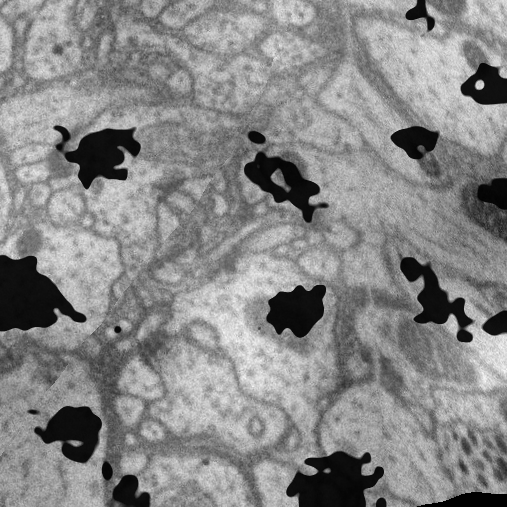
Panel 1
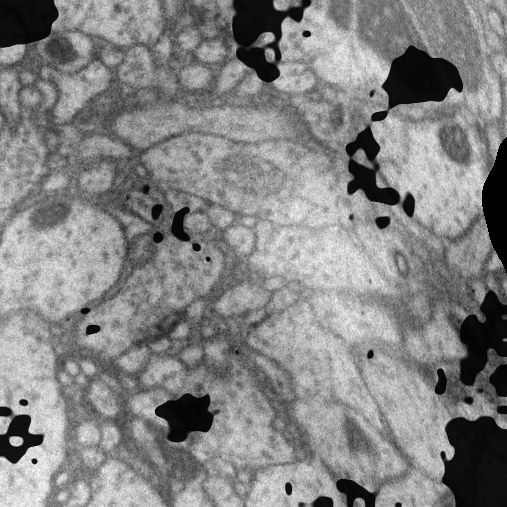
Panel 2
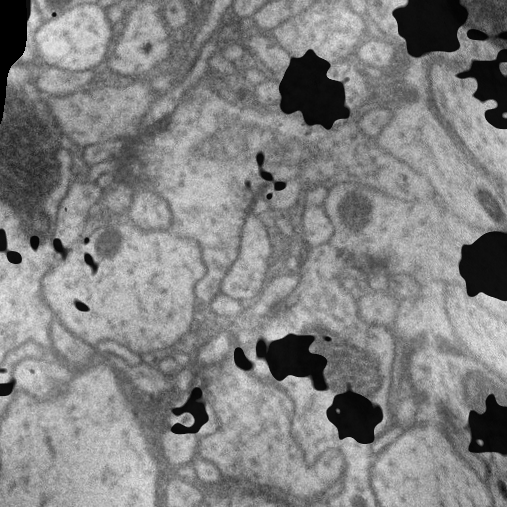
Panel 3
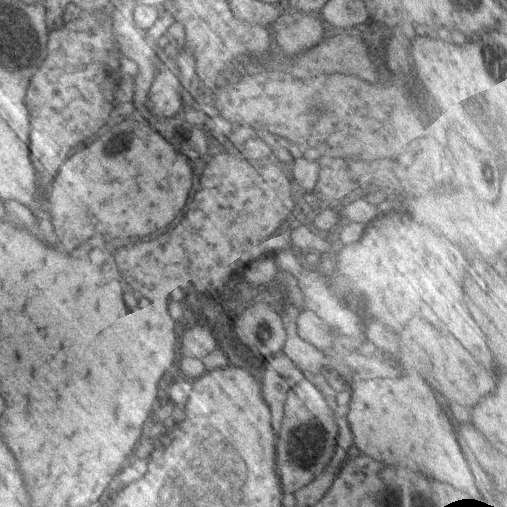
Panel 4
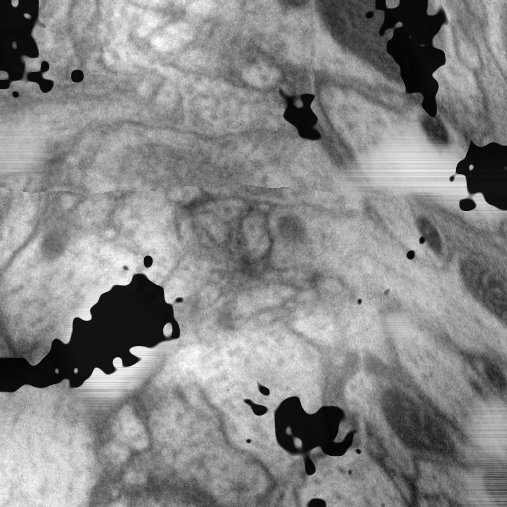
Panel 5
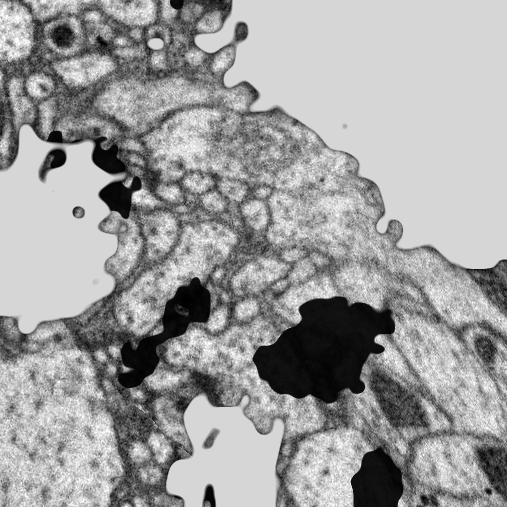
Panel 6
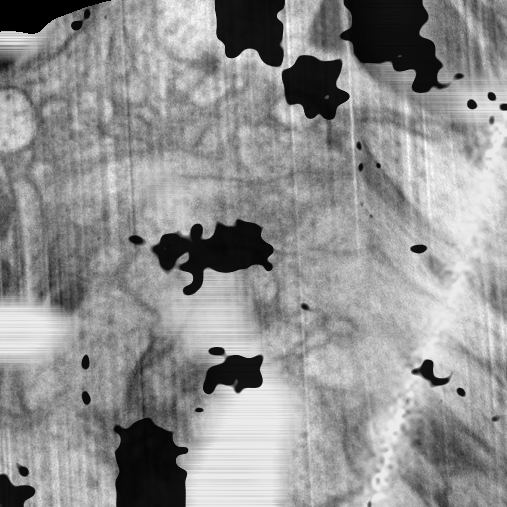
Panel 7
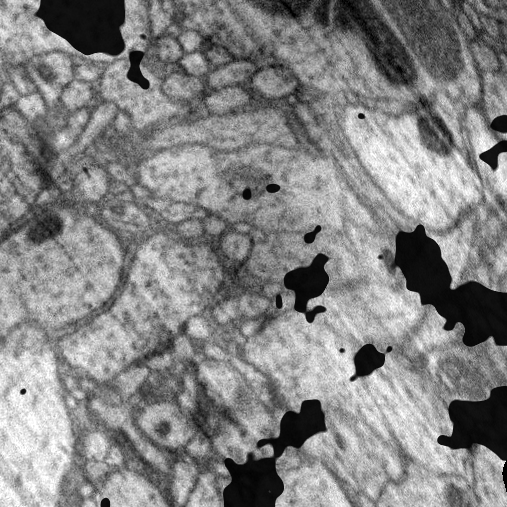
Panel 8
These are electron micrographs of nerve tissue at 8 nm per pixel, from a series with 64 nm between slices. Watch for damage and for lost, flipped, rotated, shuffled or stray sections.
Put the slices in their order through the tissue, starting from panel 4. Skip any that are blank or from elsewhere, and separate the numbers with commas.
4, 8, 2, 6, 7, 5, 1, 3

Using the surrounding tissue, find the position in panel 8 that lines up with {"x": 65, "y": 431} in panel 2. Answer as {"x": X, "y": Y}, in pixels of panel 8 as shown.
{"x": 66, "y": 448}

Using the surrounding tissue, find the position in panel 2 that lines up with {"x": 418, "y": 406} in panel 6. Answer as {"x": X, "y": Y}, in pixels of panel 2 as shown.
{"x": 381, "y": 447}

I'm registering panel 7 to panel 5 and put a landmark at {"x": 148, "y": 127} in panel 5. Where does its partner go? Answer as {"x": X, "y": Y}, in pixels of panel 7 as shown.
{"x": 193, "y": 179}

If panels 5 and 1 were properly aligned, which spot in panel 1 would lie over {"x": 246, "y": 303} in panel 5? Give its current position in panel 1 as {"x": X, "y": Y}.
{"x": 251, "y": 245}

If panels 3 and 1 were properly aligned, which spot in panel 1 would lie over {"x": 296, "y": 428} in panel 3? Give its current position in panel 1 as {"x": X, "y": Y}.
{"x": 241, "y": 390}

